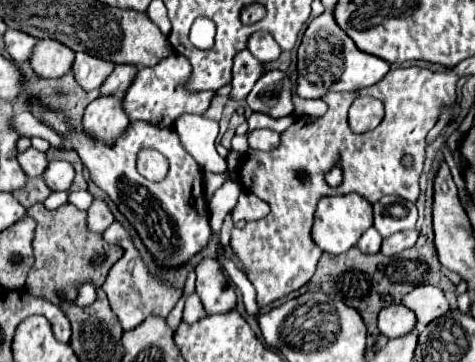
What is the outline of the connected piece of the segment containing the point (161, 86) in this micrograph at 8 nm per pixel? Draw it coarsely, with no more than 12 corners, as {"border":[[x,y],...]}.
{"border":[[178,53],[140,69],[124,95],[130,119],[174,127],[202,115],[214,91],[188,91]]}

